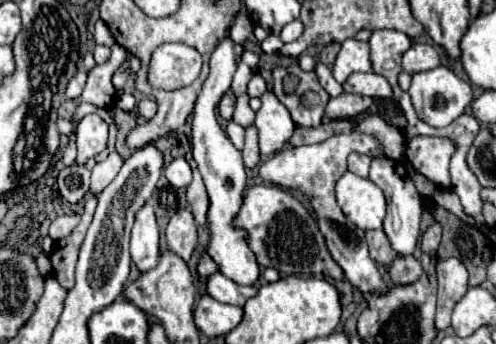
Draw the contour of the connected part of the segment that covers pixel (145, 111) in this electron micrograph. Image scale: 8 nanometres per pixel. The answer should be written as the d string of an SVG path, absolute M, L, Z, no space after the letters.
M145 98L145 100L141 100L141 102L137 104L137 114L139 114L141 118L145 118L145 120L151 120L156 112L157 103L152 99Z

